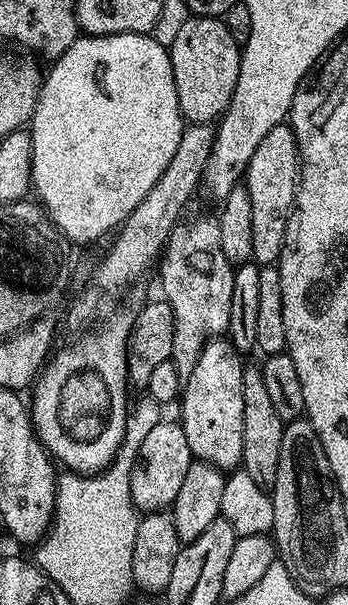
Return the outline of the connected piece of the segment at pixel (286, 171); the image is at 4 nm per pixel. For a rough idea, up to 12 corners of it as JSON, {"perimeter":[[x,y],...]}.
{"perimeter":[[287,124],[270,128],[242,185],[252,253],[272,264],[296,201],[300,149]]}

